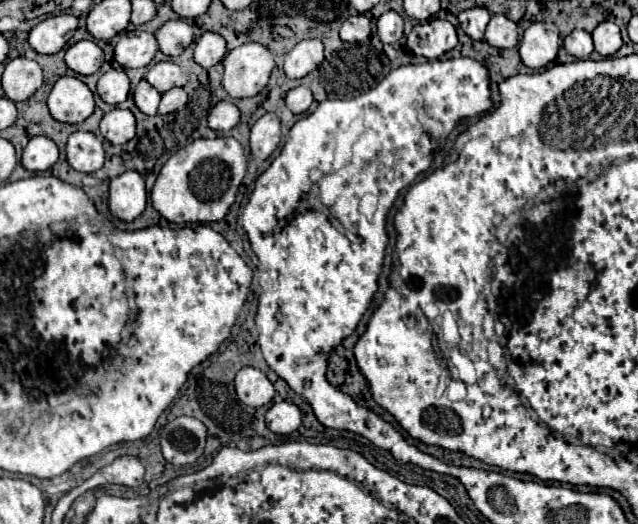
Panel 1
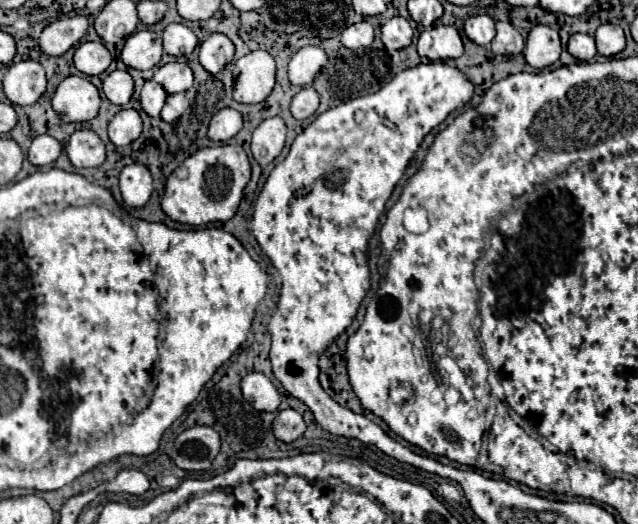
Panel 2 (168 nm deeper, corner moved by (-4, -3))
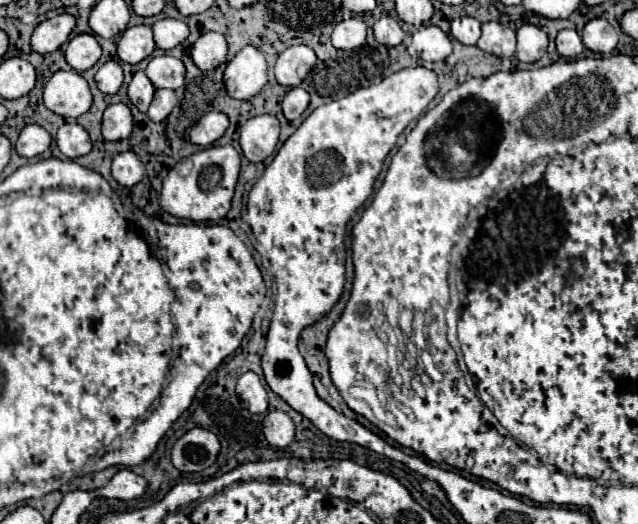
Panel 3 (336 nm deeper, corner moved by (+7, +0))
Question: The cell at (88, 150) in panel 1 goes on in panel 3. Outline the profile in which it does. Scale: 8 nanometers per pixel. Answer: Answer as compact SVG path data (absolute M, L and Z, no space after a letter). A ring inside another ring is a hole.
M65 123L57 131L57 145L63 155L69 159L77 159L81 155L87 155L91 151L91 139L89 133L79 123Z

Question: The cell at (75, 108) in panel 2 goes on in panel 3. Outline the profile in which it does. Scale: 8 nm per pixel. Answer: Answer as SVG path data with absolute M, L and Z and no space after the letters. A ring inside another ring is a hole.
M57 71L43 89L45 107L63 117L79 117L89 111L93 97L87 81L77 71Z

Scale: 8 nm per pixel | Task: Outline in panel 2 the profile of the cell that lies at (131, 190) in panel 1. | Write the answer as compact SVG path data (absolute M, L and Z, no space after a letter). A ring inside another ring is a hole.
M130 164L120 172L120 192L128 208L142 208L152 194L152 176L146 166Z

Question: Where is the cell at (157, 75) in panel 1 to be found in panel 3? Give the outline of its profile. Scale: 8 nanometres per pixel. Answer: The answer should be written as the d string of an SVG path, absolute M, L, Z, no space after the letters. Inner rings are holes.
M161 55L161 57L153 57L149 61L145 75L157 89L159 87L179 89L179 87L183 87L183 81L185 81L185 65L177 57Z

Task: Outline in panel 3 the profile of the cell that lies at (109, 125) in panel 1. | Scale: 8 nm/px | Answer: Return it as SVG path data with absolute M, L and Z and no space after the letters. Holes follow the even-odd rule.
M123 103L109 105L103 113L103 137L105 141L121 141L129 137L133 129L131 109Z

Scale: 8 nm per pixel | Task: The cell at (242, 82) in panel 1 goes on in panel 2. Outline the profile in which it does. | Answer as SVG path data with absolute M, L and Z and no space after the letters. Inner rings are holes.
M254 50L234 64L234 100L254 104L268 98L274 88L276 64L266 50Z

